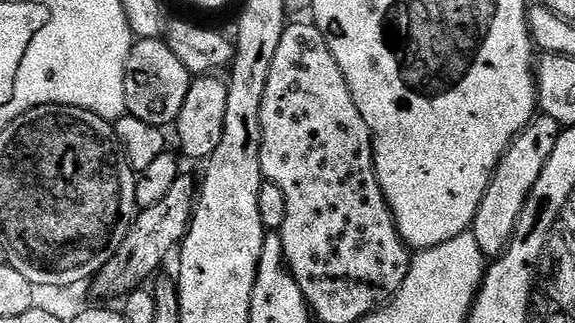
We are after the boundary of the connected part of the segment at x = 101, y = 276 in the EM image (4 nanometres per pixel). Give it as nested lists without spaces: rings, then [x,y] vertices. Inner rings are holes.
[[[186,172],[179,173],[176,184],[172,184],[164,200],[139,209],[124,244],[120,244],[112,260],[104,264],[101,272],[94,275],[88,289],[98,298],[118,300],[131,290],[139,289],[143,284],[149,283],[146,281],[161,268],[162,261],[181,247],[182,239],[186,237],[186,230],[190,227],[190,219],[194,217],[195,201],[196,178]]]

